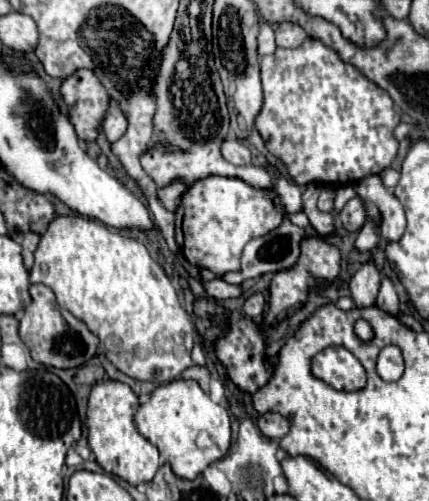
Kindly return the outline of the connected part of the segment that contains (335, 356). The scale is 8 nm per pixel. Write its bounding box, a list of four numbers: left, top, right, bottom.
[312,347,366,391]

